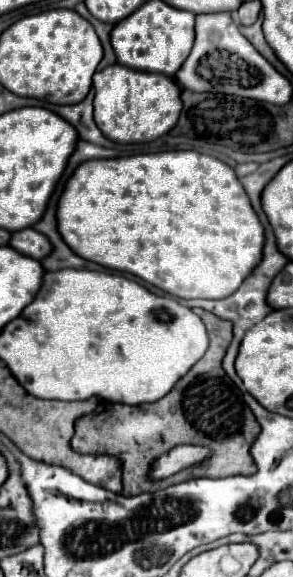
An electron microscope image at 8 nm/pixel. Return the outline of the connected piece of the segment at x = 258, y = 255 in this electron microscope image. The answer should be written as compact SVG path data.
M161 151L161 153L149 153L149 155L133 155L133 157L119 157L119 159L91 159L81 163L73 177L67 181L67 187L59 199L57 207L57 223L59 223L59 233L63 241L83 259L99 263L107 269L115 271L125 271L141 277L143 281L163 289L169 295L181 297L181 299L223 299L235 293L243 279L247 279L247 273L255 269L259 259L263 259L263 237L265 229L255 213L251 209L251 201L235 175L235 169L229 167L227 163L219 161L217 157L199 153L199 151Z

